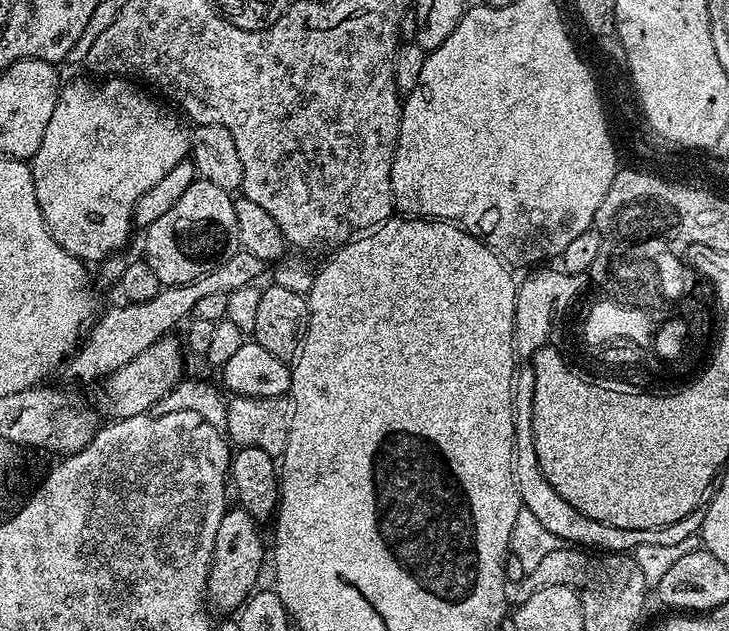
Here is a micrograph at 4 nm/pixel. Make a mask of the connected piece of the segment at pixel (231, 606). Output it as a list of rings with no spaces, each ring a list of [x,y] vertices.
[[[233,506],[225,511],[218,526],[218,534],[214,538],[212,561],[208,571],[206,600],[213,609],[216,607],[220,612],[235,613],[257,587],[256,579],[260,576],[260,567],[263,569],[266,564],[260,528],[261,525],[244,508]]]

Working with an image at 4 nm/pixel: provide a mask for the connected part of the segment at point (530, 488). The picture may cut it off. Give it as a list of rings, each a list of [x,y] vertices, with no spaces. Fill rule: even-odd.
[[[531,370],[519,373],[520,385],[512,390],[512,413],[514,414],[514,430],[516,442],[514,445],[514,471],[516,474],[516,489],[520,495],[523,508],[530,510],[535,518],[550,533],[554,534],[572,546],[579,546],[584,550],[599,550],[601,552],[619,552],[628,554],[638,546],[674,546],[686,538],[697,535],[704,521],[703,511],[697,510],[686,518],[674,522],[670,526],[662,526],[654,530],[622,530],[618,526],[606,526],[606,522],[598,522],[570,506],[550,482],[546,482],[546,474],[542,474],[542,466],[538,466],[538,454],[534,454],[534,434],[532,433],[532,399],[534,398],[534,374]]]

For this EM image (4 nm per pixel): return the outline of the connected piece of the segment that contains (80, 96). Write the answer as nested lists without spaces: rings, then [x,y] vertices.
[[[131,79],[101,80],[104,80],[101,84],[72,80],[61,87],[58,106],[54,106],[50,126],[46,126],[42,146],[38,146],[30,161],[38,206],[54,242],[85,262],[103,262],[119,253],[116,251],[127,242],[128,231],[133,231],[132,211],[138,198],[190,152],[189,129],[184,129],[185,121],[175,111],[167,112],[158,101],[139,92]]]

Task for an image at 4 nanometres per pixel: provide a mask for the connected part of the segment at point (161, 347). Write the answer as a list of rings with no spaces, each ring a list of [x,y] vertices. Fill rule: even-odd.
[[[165,336],[158,339],[142,350],[137,357],[132,358],[124,367],[111,373],[106,379],[104,394],[109,408],[117,419],[134,417],[149,413],[154,405],[166,396],[180,383],[184,373],[183,347],[173,336]]]

